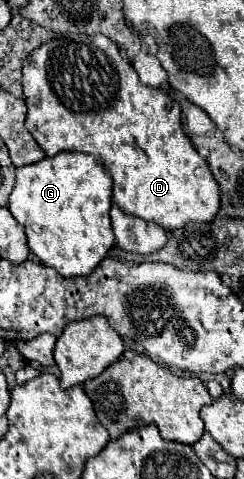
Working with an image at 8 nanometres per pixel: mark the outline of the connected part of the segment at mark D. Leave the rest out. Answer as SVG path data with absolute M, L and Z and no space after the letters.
M67 34L67 36L59 36L59 40L51 40L43 46L39 46L37 50L33 50L33 54L29 54L29 58L25 60L23 66L23 92L25 92L25 102L27 102L27 120L25 126L31 132L31 136L35 138L37 144L41 144L41 148L47 152L47 156L55 156L63 150L75 150L75 152L85 152L91 156L101 158L103 166L107 168L107 172L113 178L113 202L125 212L125 214L133 214L137 218L143 218L147 222L155 222L159 226L163 226L165 230L177 230L181 226L185 226L187 222L213 222L219 210L219 202L221 202L221 194L219 194L219 184L215 182L215 178L211 176L211 170L207 166L207 162L197 154L195 146L191 144L191 140L185 136L183 126L181 126L181 108L177 102L173 102L163 90L153 88L153 86L145 86L135 68L129 64L127 58L121 56L119 46L109 40L103 34L95 34L95 36L83 36L83 34Z

